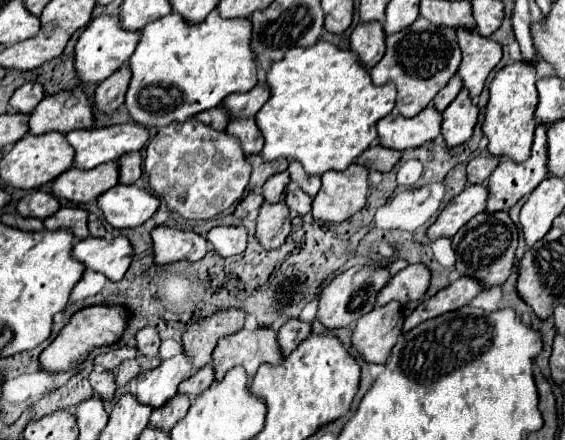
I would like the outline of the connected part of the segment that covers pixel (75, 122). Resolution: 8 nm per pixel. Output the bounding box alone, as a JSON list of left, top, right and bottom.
[29,88,93,134]

